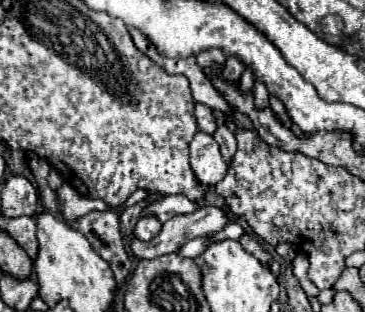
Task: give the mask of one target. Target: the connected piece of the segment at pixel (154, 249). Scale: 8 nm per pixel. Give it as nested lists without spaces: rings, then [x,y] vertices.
[[[203,206],[187,216],[173,216],[163,224],[163,230],[149,242],[133,240],[131,250],[137,258],[157,258],[163,254],[179,252],[179,248],[193,238],[223,230],[231,218],[219,206]]]

